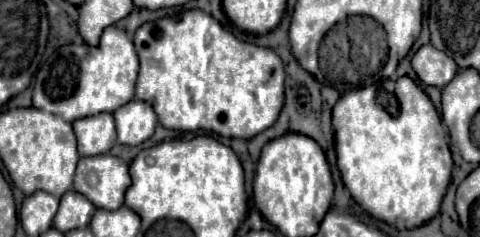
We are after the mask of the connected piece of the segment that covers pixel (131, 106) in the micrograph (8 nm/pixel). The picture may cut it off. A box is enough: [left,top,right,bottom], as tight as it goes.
[114,100,156,146]

